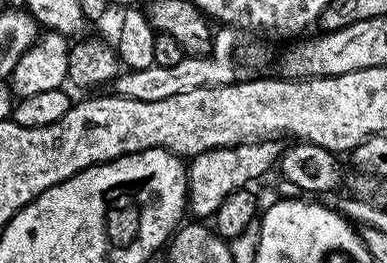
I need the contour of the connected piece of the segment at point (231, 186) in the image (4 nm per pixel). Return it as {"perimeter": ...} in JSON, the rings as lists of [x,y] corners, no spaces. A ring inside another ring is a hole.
{"perimeter":[[[276,140],[243,142],[240,146],[223,146],[207,150],[191,159],[188,169],[188,204],[197,219],[211,219],[222,208],[222,200],[234,192],[251,187],[268,169],[279,163],[281,143]]]}

